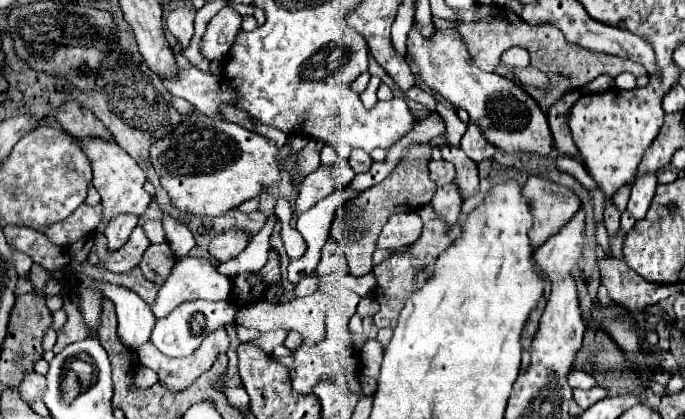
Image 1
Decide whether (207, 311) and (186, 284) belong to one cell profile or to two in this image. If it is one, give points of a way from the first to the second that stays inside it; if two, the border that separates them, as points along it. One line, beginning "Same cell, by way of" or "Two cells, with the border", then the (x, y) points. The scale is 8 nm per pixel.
Two cells, with the border (156, 321), (168, 316), (177, 306), (194, 299), (225, 301), (231, 298)

